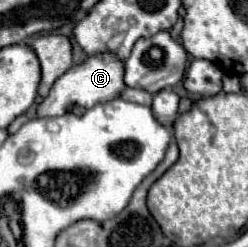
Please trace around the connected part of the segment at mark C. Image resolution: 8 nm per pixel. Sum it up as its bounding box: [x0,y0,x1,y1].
[38,53,126,117]

